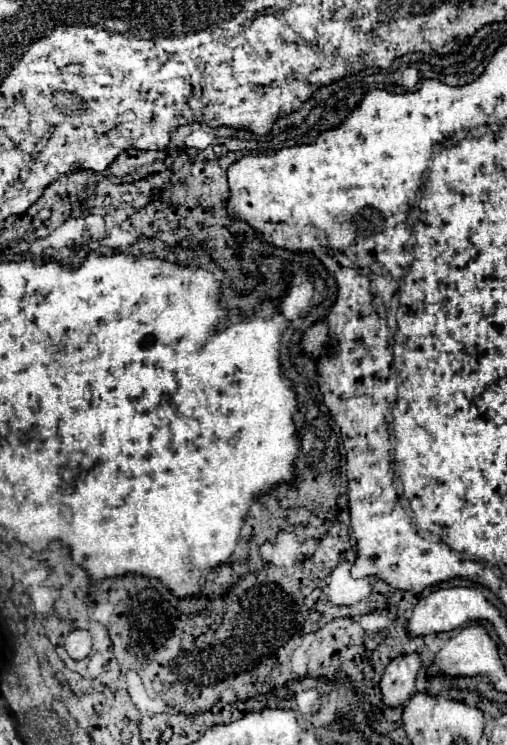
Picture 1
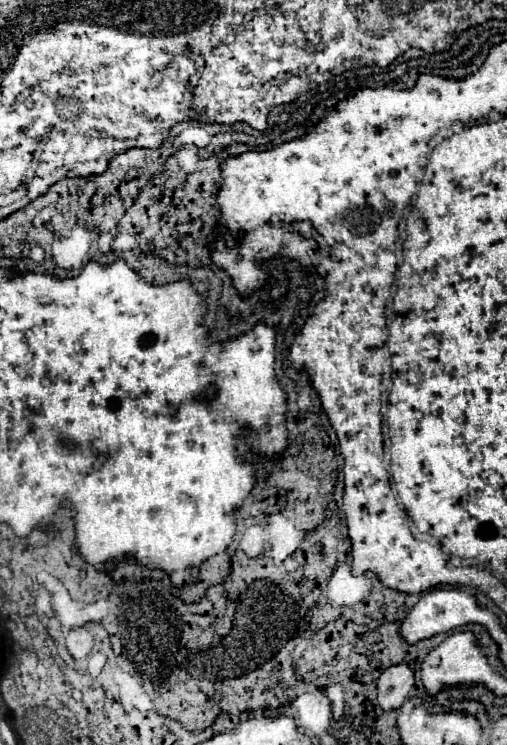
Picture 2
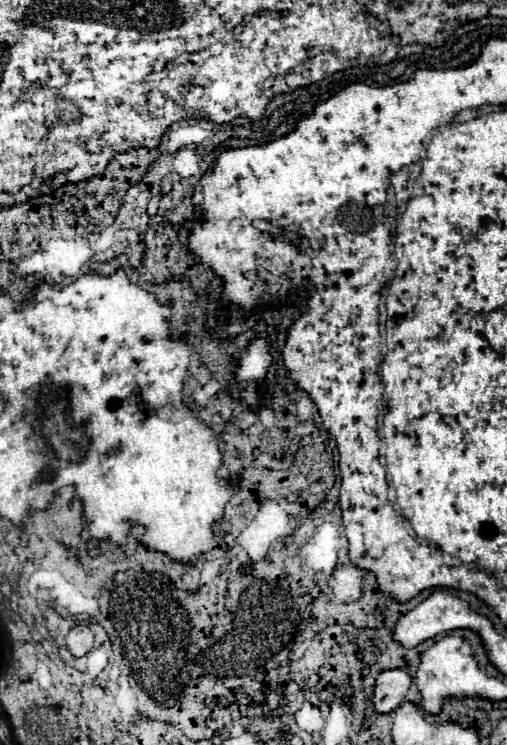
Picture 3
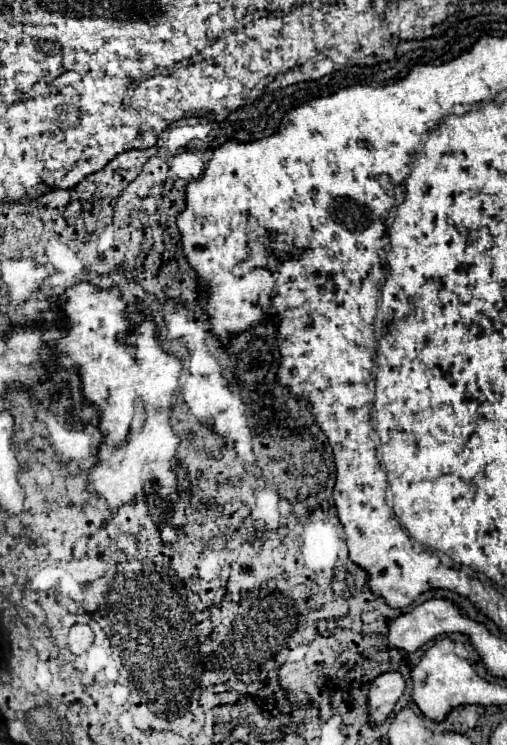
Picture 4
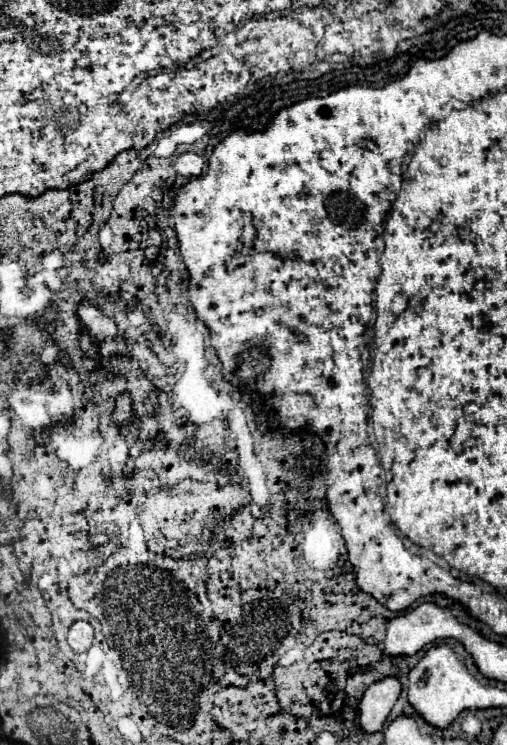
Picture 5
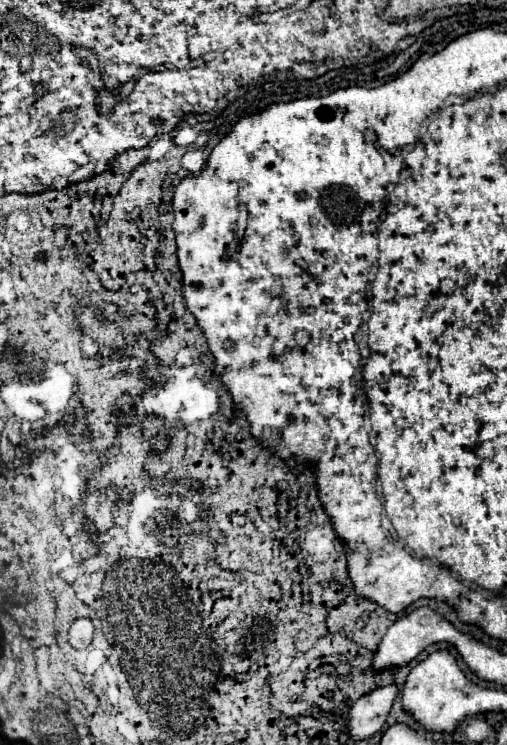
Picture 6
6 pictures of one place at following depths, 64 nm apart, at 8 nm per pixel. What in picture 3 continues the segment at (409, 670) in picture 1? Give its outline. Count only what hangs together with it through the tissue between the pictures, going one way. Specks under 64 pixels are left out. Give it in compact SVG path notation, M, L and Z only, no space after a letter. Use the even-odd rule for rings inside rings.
M400 668L382 672L376 678L374 698L372 698L376 712L378 714L386 714L386 712L396 710L402 704L410 684L412 684L412 678L404 670L400 670Z

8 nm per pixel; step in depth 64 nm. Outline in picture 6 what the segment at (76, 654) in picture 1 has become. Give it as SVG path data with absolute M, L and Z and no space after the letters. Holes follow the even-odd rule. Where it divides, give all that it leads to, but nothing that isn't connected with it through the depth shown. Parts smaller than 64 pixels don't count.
M80 618L70 626L70 634L68 634L68 642L74 648L86 648L92 642L92 634L94 634L94 626L92 620L88 618Z

